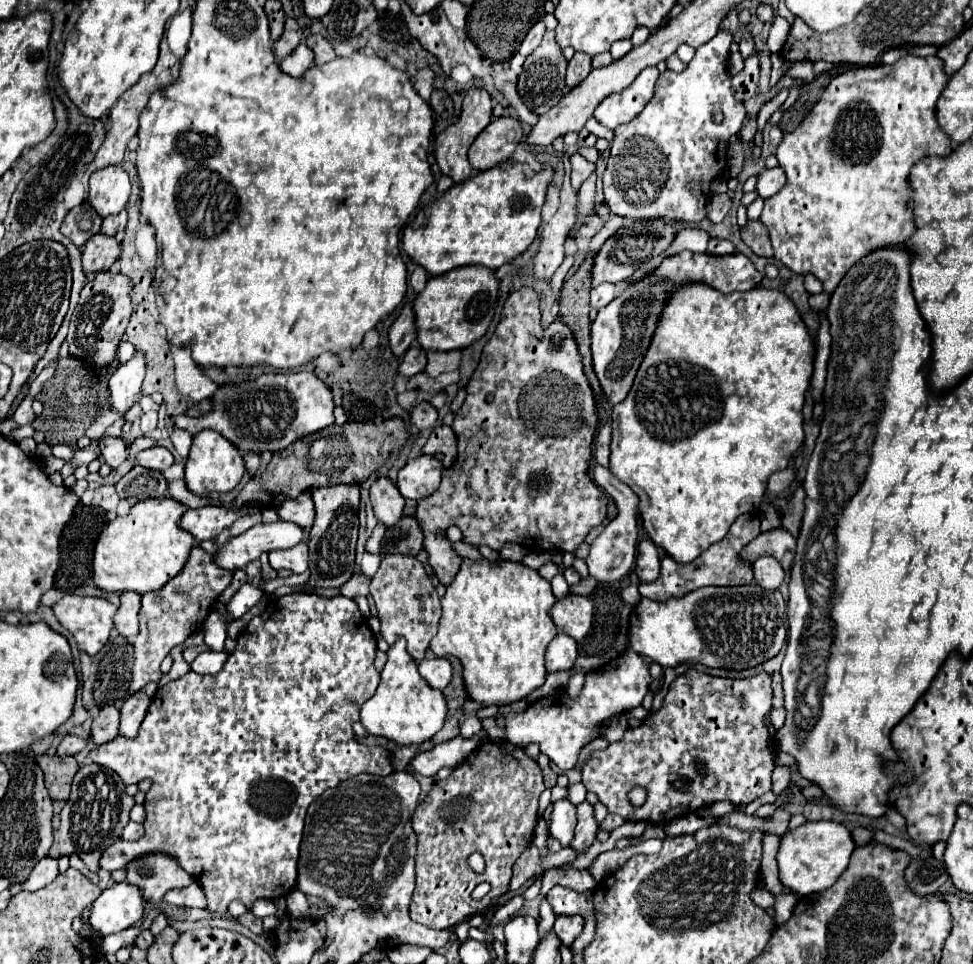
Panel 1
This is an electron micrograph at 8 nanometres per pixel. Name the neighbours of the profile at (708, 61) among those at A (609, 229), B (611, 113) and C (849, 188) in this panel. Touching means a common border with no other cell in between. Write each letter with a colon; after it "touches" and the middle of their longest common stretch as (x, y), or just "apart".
A: touches (621, 215)
B: touches (644, 105)
C: apart

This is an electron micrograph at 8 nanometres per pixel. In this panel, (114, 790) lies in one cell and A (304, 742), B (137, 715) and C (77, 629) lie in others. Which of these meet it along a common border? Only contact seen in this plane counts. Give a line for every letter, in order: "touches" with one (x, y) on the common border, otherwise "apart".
A: touches (111, 769)
B: apart
C: apart

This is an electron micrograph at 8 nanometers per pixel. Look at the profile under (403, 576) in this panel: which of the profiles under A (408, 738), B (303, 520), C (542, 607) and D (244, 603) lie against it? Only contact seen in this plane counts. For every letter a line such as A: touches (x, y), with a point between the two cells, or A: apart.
A: touches (405, 647)
B: apart
C: touches (438, 624)
D: apart

